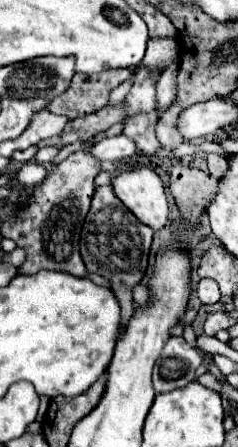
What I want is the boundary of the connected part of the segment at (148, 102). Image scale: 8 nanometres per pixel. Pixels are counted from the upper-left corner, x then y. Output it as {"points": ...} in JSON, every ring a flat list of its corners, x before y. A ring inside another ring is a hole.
{"points":[[139,67,135,83,125,99,127,117,135,113,145,113,155,107,155,71,151,73,149,67]]}

